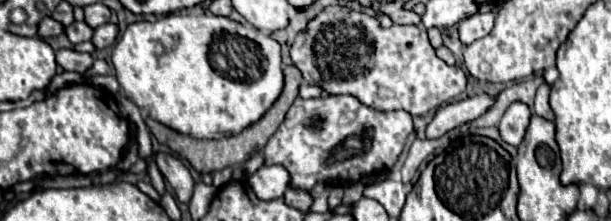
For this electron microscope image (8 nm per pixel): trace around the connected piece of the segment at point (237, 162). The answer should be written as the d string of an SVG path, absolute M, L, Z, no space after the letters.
M284 66L284 90L280 94L280 98L272 104L272 108L252 126L244 128L240 134L234 134L234 136L224 136L224 138L218 138L218 140L198 140L198 138L192 138L192 136L186 136L186 134L180 134L176 130L170 130L168 126L162 126L160 122L156 122L154 118L146 118L146 124L150 128L150 132L156 136L156 140L160 144L166 144L168 148L172 148L174 152L178 152L180 156L184 156L198 172L214 172L214 170L222 170L226 166L242 166L250 156L254 156L256 152L262 152L266 142L270 140L270 136L278 130L278 126L282 124L284 116L286 116L286 110L292 106L292 102L296 100L298 96L298 88L300 88L300 82L302 82L302 74L296 66Z

